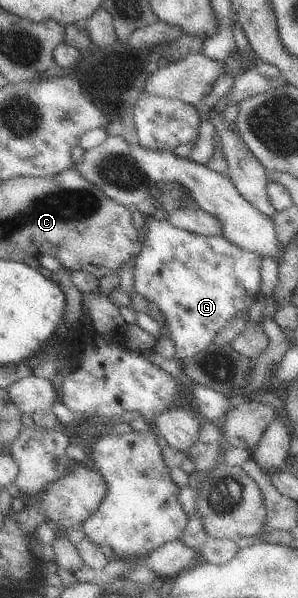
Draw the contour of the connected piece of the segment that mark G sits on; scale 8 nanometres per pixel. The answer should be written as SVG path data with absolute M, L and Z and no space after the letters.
M142 210L142 213L145 218L146 230L146 239L144 240L144 245L141 248L141 251L136 256L135 260L135 269L133 271L134 275L134 286L138 294L146 297L149 302L154 303L154 305L163 312L165 316L164 328L167 328L170 338L175 342L175 356L178 359L187 360L196 356L199 352L202 352L205 348L208 348L208 345L212 342L214 336L217 332L220 332L221 328L224 328L224 325L230 321L236 313L241 313L248 311L250 306L254 304L259 294L259 286L261 283L261 256L258 253L244 250L239 246L236 246L234 243L230 243L229 240L220 235L199 235L195 232L190 232L189 230L177 227L173 225L168 220L157 220L152 217L151 213L147 213Z

